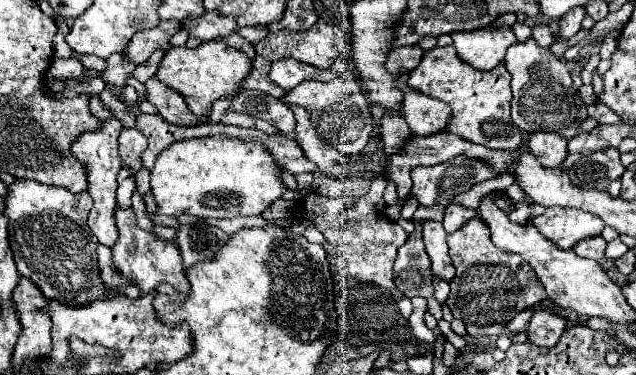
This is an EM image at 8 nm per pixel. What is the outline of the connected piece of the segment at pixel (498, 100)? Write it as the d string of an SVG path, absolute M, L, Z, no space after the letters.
M452 45L434 47L424 53L420 65L410 71L408 85L428 97L442 99L452 107L452 119L448 125L450 133L462 135L472 143L486 145L488 149L520 149L522 133L516 127L510 127L510 73L506 65L500 63L490 71L478 71L468 63L458 59Z

